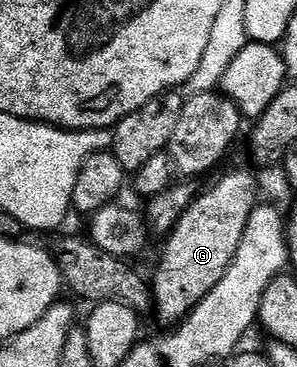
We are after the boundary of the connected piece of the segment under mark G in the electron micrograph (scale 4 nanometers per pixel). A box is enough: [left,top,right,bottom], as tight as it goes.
[150,168,261,326]

